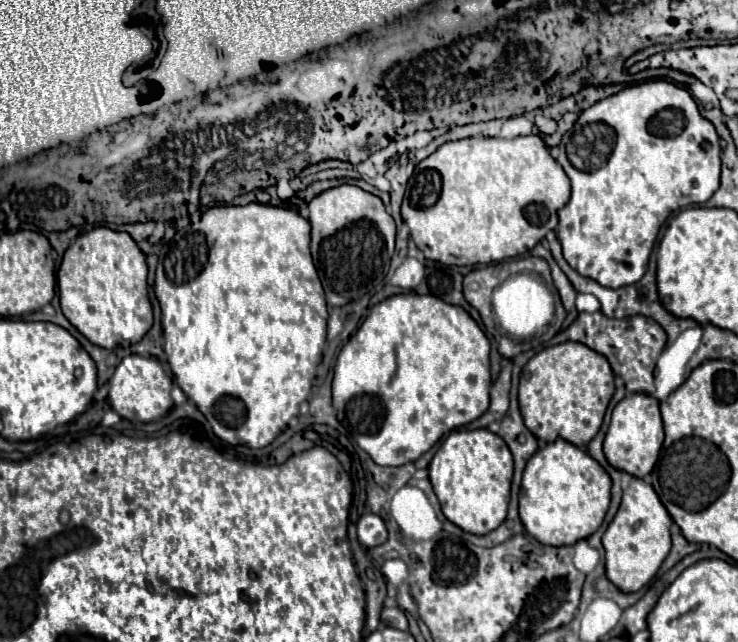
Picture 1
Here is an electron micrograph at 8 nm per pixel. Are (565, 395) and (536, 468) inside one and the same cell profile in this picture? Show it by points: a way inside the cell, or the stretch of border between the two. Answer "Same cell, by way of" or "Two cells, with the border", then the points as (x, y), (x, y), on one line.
Two cells, with the border (548, 443), (554, 442), (554, 440), (557, 440), (558, 438), (563, 438), (564, 440), (567, 440), (568, 442), (574, 444), (574, 446), (586, 448)

